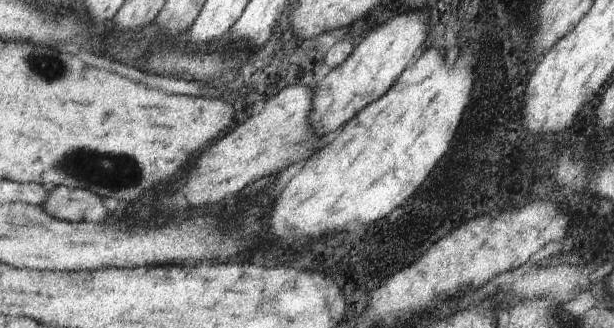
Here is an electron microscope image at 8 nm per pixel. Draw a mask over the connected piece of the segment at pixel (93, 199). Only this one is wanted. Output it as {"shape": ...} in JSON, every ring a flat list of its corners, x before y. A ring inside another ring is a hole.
{"shape":[[64,186,53,188,42,208,54,218,71,223,102,223,108,216,100,196,88,190,72,190]]}

